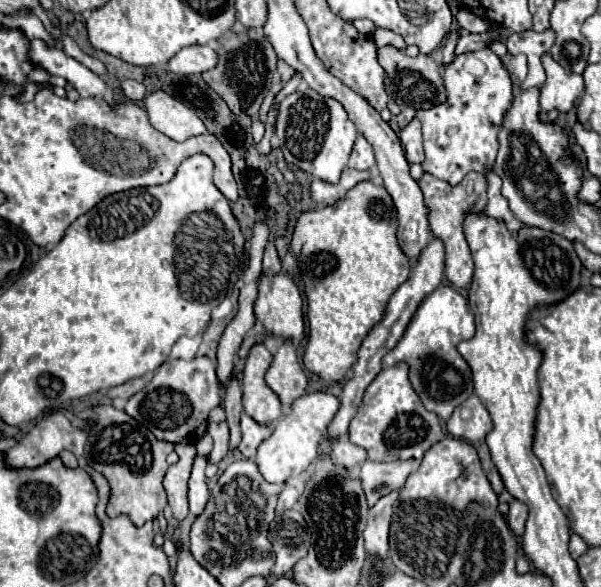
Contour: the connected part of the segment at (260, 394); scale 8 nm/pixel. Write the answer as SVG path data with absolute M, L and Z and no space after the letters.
M257 344L251 348L243 370L243 408L257 424L273 424L283 414L279 396L267 388L263 378L271 358L265 346Z

